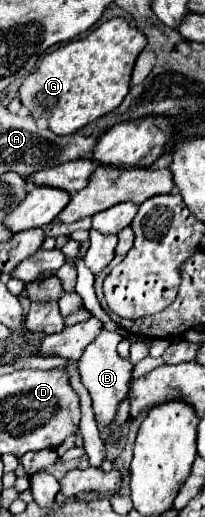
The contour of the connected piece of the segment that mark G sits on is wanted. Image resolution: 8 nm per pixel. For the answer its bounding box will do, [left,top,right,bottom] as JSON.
[20,18,146,134]

